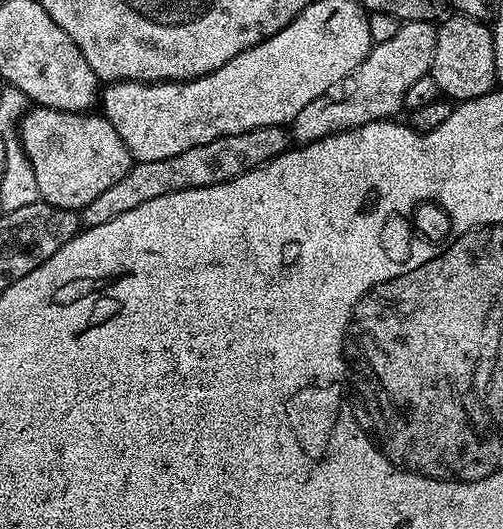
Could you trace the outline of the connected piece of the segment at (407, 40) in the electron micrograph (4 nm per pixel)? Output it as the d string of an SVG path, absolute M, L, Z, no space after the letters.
M433 22L402 23L389 41L373 44L368 57L364 57L364 61L360 61L360 65L356 65L348 77L332 85L332 89L316 97L312 105L304 105L304 109L296 113L292 124L293 138L305 145L381 119L393 120L397 116L394 114L403 110L409 87L415 81L420 81L420 77L430 74L437 36L438 28Z

